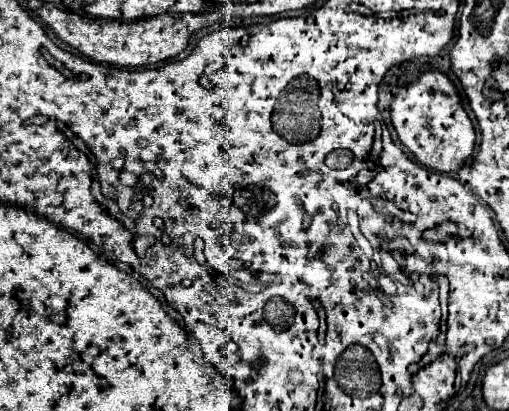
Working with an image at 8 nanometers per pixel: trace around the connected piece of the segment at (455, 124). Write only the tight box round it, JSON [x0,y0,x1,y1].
[391,70,475,172]

